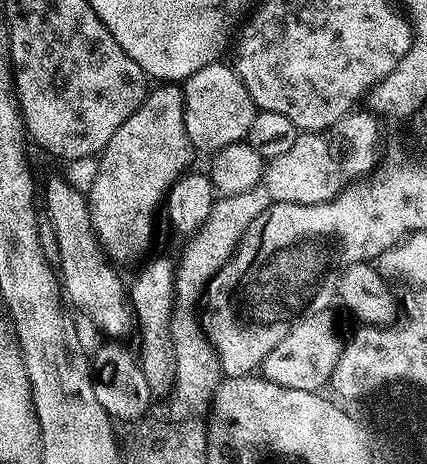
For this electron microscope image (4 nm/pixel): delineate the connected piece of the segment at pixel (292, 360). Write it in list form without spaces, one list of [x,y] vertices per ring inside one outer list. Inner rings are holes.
[[[331,312],[308,313],[294,327],[290,327],[286,339],[266,355],[260,364],[259,372],[266,381],[273,381],[294,391],[323,390],[332,380],[332,372],[338,363],[338,355],[342,348],[342,337],[336,334],[336,325],[332,322]]]

